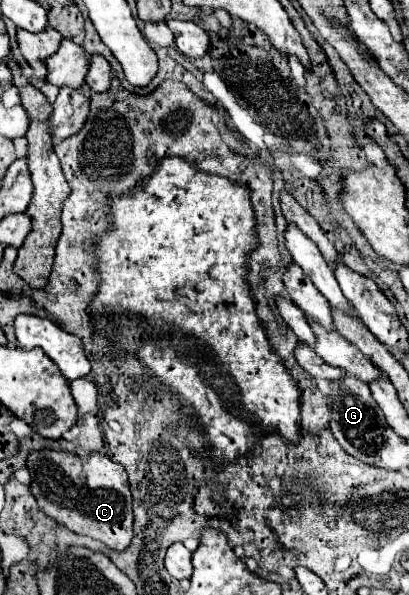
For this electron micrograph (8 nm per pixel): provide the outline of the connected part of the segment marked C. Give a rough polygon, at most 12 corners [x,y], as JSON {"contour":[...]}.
{"contour":[[41,450],[31,492],[75,534],[125,550],[133,510],[123,466]]}

